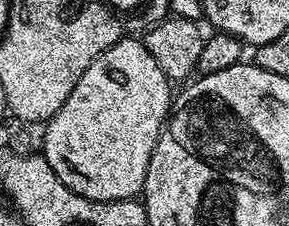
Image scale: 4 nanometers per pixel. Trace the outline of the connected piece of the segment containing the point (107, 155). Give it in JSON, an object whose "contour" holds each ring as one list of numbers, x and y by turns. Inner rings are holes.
{"contour":[[121,38,93,62,82,78,78,78,78,86,74,86,70,98,66,98,66,106,62,106,62,110,43,125,42,154,46,162,50,162,54,174,58,174,74,194,82,194,82,198,131,200,139,197,144,191,150,154,154,154,154,146,174,103,172,88,158,62,154,62,150,50,146,50,143,39]]}

